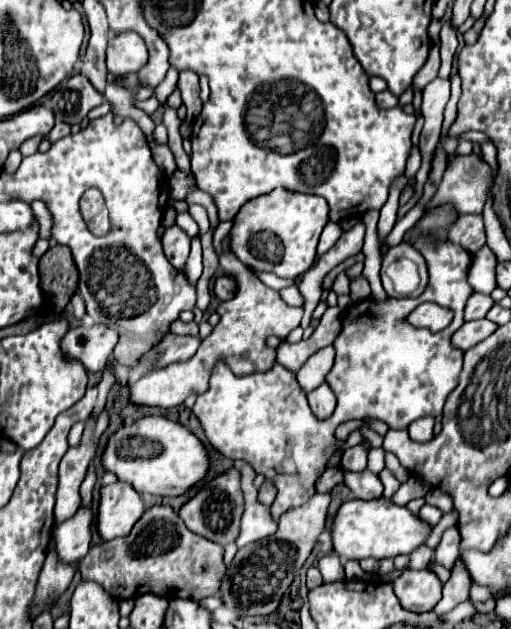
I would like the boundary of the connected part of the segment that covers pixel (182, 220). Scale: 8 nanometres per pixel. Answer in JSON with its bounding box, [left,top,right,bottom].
[177,213,199,237]

